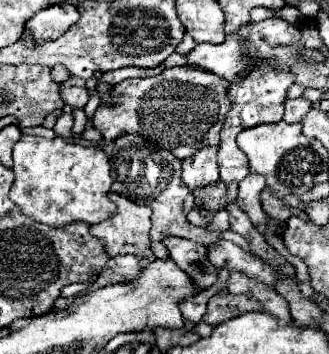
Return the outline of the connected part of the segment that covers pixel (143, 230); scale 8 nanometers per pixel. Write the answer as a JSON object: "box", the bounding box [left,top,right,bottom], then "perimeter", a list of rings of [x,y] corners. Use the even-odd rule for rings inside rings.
{"box":[90,192,154,263],"perimeter":[[[114,192],[112,202],[118,206],[118,214],[106,222],[90,226],[90,234],[104,244],[108,256],[134,254],[141,263],[154,256],[148,238],[152,210]]]}

